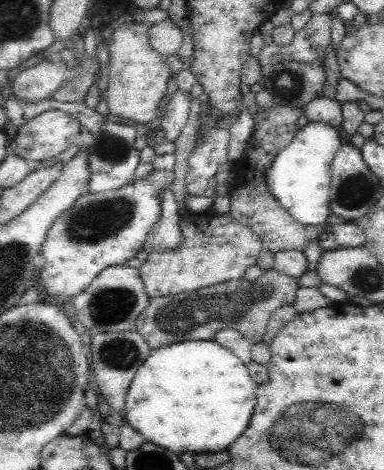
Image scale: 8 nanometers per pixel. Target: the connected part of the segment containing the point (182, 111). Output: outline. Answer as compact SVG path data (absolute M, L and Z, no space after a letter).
M177 91L171 95L161 119L162 141L175 143L182 133L186 121L188 121L189 109L190 94L182 94L182 92Z

